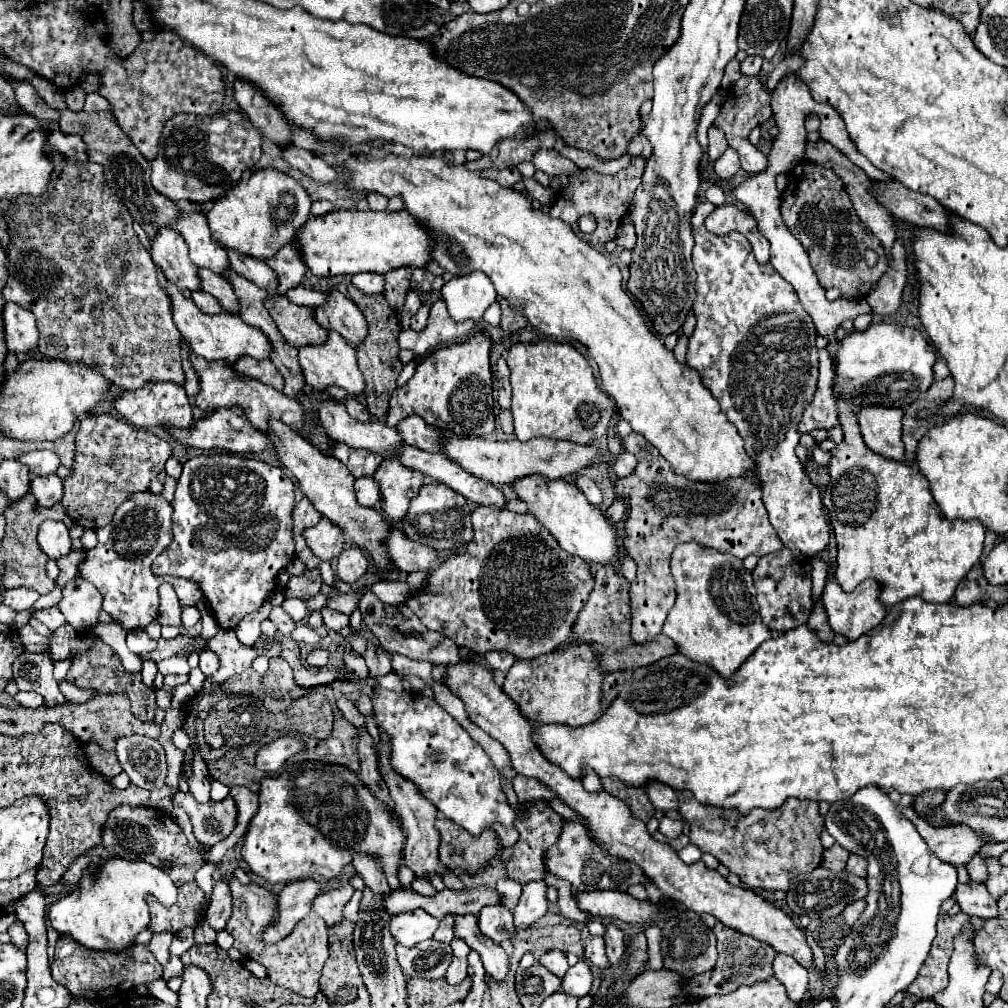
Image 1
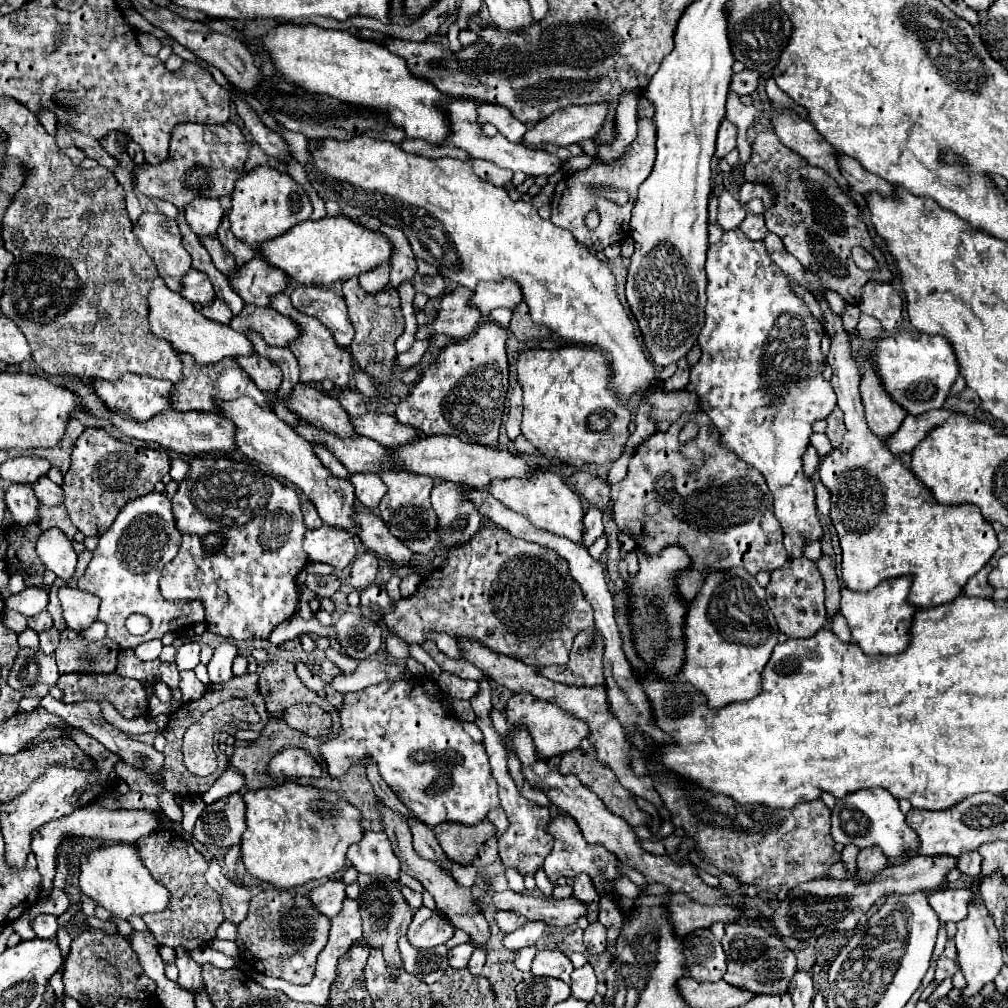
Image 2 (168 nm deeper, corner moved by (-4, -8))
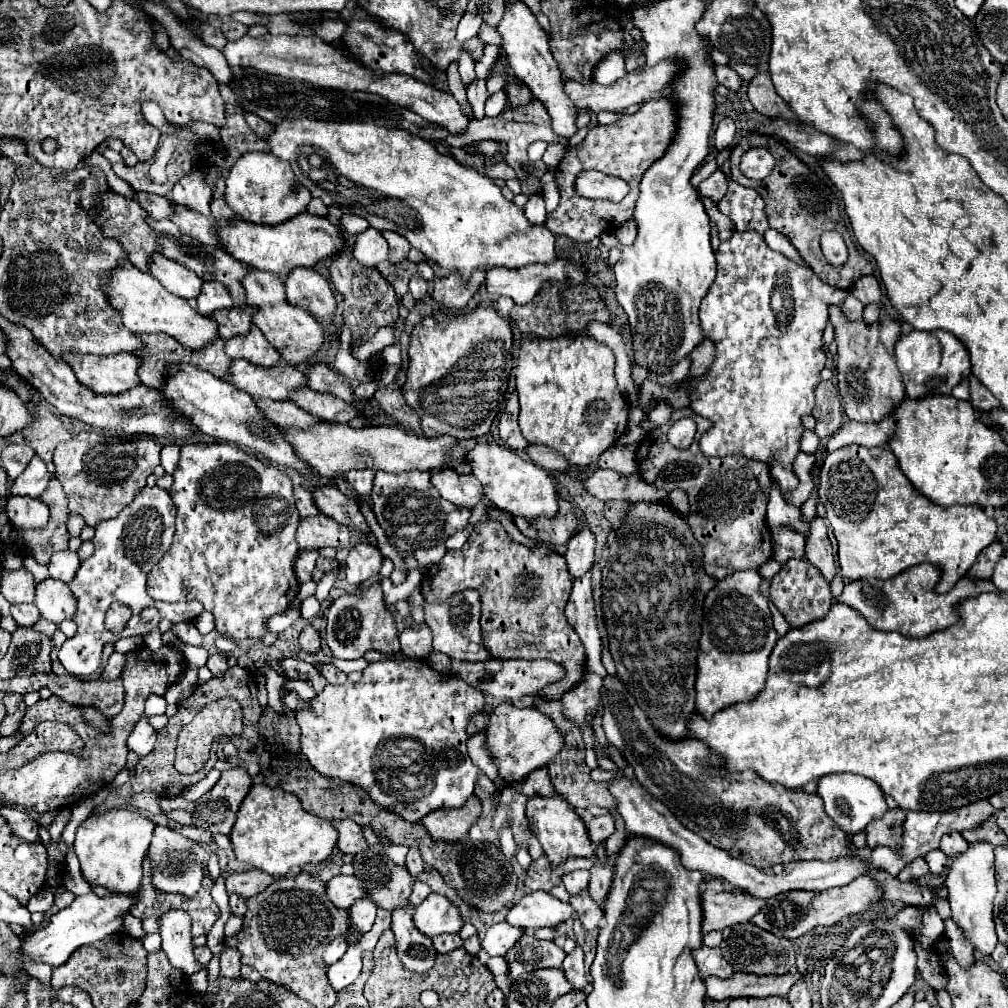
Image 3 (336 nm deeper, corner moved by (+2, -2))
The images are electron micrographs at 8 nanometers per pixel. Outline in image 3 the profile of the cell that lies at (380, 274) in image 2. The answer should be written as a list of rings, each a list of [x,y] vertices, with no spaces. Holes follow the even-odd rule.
[[[367,228],[365,232],[355,236],[353,256],[359,264],[367,264],[367,268],[375,268],[377,264],[387,260],[387,242],[379,230]]]

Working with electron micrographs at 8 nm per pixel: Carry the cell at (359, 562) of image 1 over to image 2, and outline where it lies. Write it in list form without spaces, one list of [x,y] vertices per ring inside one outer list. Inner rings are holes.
[[[371,552],[359,554],[351,566],[351,586],[357,590],[365,590],[367,586],[371,586],[377,576],[377,568],[379,568],[379,560],[375,554]]]

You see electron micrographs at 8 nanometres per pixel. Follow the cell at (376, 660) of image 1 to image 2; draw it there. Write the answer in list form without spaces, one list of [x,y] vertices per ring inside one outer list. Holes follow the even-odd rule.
[[[345,612],[335,628],[343,654],[351,658],[367,658],[383,644],[383,626],[375,618],[361,616],[359,612]]]

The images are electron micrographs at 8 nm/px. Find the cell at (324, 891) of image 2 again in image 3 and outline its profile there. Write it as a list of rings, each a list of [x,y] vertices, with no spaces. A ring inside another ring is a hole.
[[[333,876],[327,882],[327,896],[337,908],[349,908],[357,898],[365,898],[365,890],[355,876]]]

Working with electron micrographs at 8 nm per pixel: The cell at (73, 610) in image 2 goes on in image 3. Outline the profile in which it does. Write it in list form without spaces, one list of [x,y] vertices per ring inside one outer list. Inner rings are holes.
[[[47,578],[37,584],[35,606],[39,608],[39,612],[45,620],[49,620],[53,624],[61,624],[65,620],[73,620],[77,600],[65,582]]]

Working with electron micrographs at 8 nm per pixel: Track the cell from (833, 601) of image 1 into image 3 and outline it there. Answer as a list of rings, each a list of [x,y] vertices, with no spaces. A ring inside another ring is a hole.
[[[917,564],[915,568],[907,568],[905,572],[889,580],[867,578],[867,580],[847,582],[837,602],[855,608],[873,628],[879,628],[881,632],[885,630],[885,632],[899,632],[909,638],[923,638],[935,630],[943,630],[957,622],[957,614],[953,612],[953,608],[955,604],[959,604],[959,600],[967,596],[977,596],[981,592],[997,592],[993,582],[961,578],[951,592],[935,594],[933,588],[937,580],[939,580],[939,570],[935,566]]]

